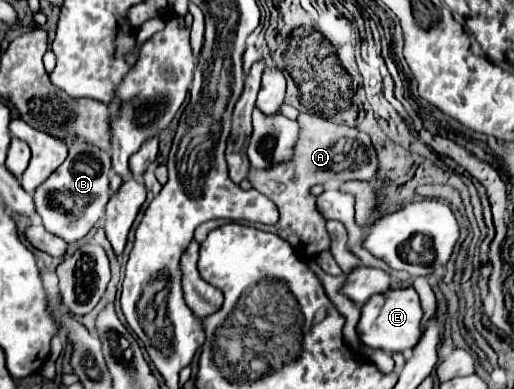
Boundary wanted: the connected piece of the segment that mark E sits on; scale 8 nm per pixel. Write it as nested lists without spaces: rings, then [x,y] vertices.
[[[413,287],[389,289],[387,293],[373,295],[369,303],[361,307],[357,333],[359,333],[359,339],[371,349],[383,349],[387,353],[405,351],[405,349],[413,349],[419,341],[421,317],[423,317],[423,311],[421,311],[419,295],[415,293]]]

